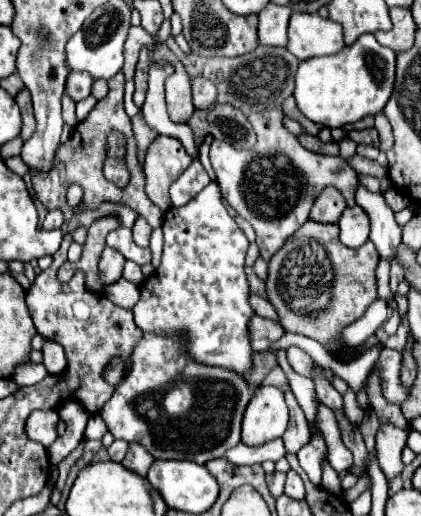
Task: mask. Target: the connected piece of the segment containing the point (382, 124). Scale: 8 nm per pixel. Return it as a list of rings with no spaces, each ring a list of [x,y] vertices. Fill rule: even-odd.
[[[380,111],[380,113],[376,113],[374,115],[376,117],[376,129],[378,129],[378,133],[380,133],[380,149],[382,151],[388,151],[388,147],[392,145],[392,131],[390,131],[390,125],[388,125],[388,119],[384,117],[384,113]]]

